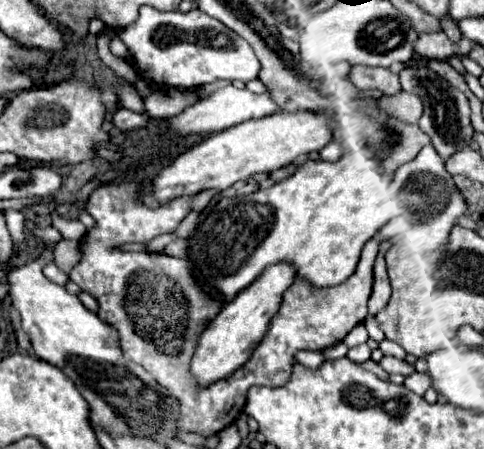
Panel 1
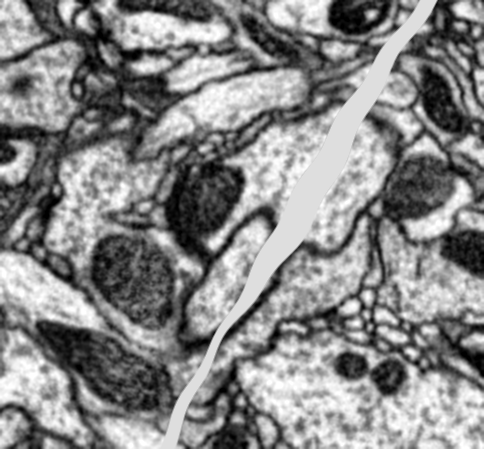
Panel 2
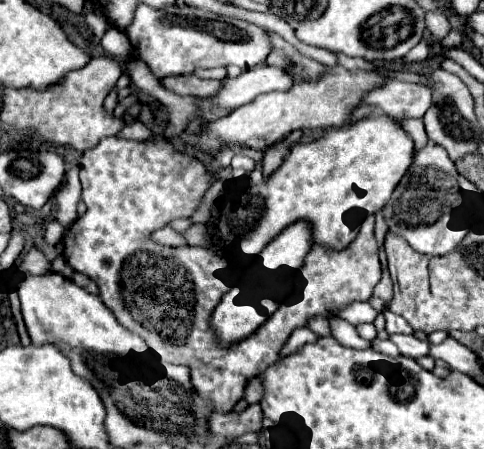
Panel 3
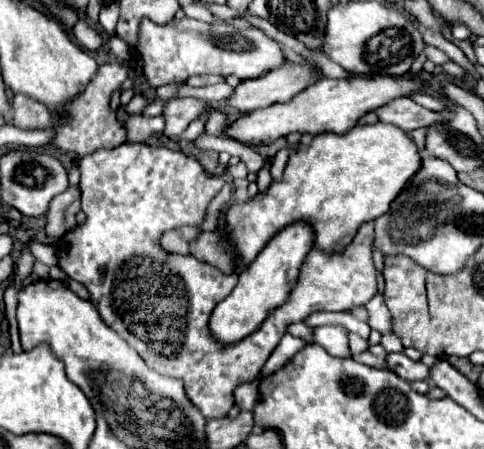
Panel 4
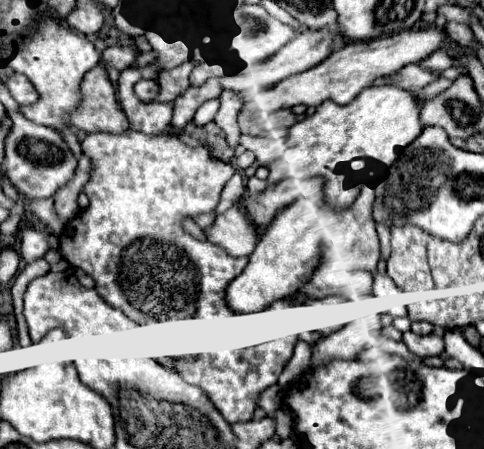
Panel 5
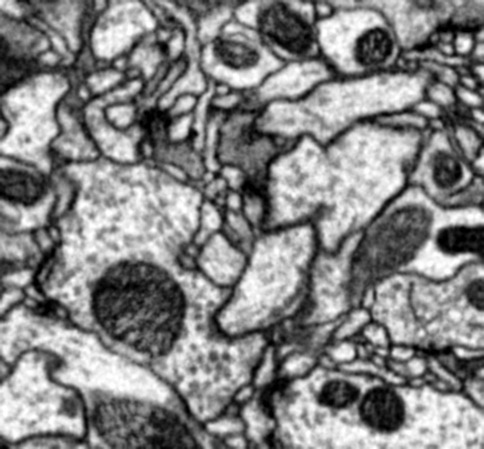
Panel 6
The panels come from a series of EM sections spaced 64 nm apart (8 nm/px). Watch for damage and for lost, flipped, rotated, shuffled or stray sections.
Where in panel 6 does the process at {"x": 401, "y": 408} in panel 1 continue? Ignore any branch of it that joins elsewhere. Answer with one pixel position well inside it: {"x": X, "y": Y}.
{"x": 347, "y": 443}

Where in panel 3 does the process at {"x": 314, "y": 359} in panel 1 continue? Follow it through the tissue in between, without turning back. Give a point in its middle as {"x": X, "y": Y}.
{"x": 303, "y": 336}

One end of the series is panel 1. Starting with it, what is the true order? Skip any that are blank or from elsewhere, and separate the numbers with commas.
1, 2, 3, 4, 5, 6

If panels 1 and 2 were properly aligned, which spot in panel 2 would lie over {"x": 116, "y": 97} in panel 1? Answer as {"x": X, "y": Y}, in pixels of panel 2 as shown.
{"x": 79, "y": 65}

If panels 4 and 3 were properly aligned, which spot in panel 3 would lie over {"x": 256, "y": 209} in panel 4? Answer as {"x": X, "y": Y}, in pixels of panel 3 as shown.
{"x": 264, "y": 200}

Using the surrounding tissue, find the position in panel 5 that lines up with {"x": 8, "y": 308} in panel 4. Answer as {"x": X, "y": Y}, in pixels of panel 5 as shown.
{"x": 15, "y": 303}

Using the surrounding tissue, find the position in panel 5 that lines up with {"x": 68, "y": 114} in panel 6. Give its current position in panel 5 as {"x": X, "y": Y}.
{"x": 98, "y": 84}

